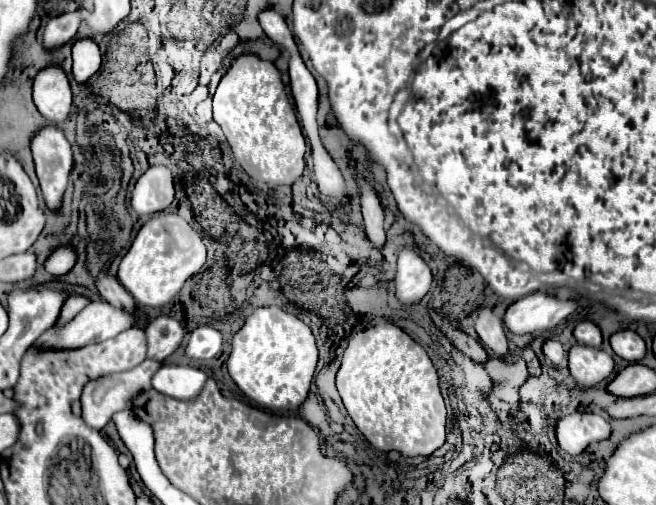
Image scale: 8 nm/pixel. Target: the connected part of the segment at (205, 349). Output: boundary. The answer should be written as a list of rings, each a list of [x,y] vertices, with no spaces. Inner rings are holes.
[[[209,325],[197,327],[191,333],[191,339],[189,339],[189,345],[187,345],[187,357],[191,357],[191,359],[211,359],[221,351],[221,343],[223,343],[223,337],[217,329],[213,329]]]

